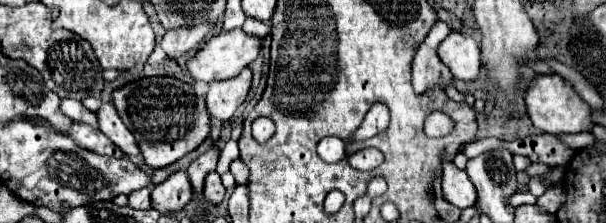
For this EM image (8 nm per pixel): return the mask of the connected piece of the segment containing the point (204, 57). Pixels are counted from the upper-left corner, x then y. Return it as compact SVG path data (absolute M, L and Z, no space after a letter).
M234 29L234 31L222 31L218 35L214 35L210 41L206 41L198 53L188 59L186 67L188 73L194 81L224 81L224 79L232 79L236 75L240 75L240 71L244 67L248 67L260 53L260 39L256 37L248 37L244 35L242 29Z

